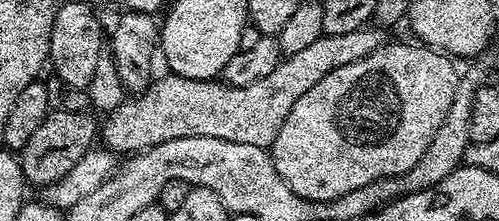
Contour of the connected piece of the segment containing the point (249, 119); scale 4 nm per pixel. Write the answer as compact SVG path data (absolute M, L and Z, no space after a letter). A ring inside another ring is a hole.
M364 27L357 31L349 31L349 35L324 35L317 39L317 43L309 43L309 47L304 47L302 51L297 51L290 55L284 56L274 71L269 75L265 75L265 79L261 79L257 83L249 83L245 87L233 87L219 79L210 81L202 81L201 79L185 79L179 77L176 73L168 72L167 77L156 76L149 88L144 93L134 94L130 99L125 99L114 109L113 112L106 116L104 123L101 125L101 141L107 149L116 155L134 155L142 153L144 149L152 149L161 143L169 143L169 139L229 139L229 143L250 143L252 147L261 147L270 150L271 144L277 139L277 131L281 131L281 127L285 123L285 119L289 119L289 111L293 111L293 103L297 103L297 99L301 99L301 95L305 95L305 91L309 91L309 87L313 87L313 83L321 83L321 79L325 79L325 75L329 75L329 71L337 71L337 67L345 67L345 63L357 63L357 59L365 59L365 55L369 55L373 51L377 51L385 43L383 37L384 30L379 27Z

